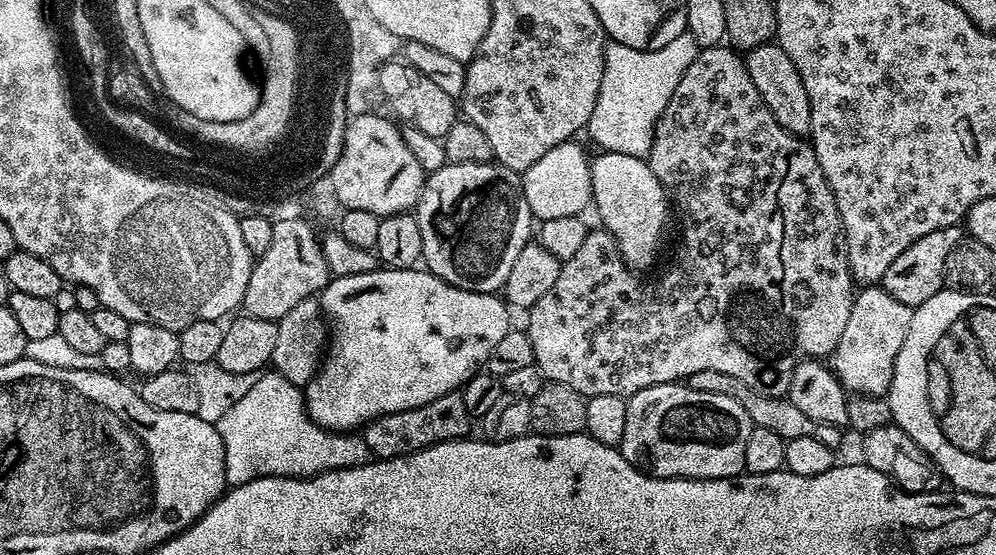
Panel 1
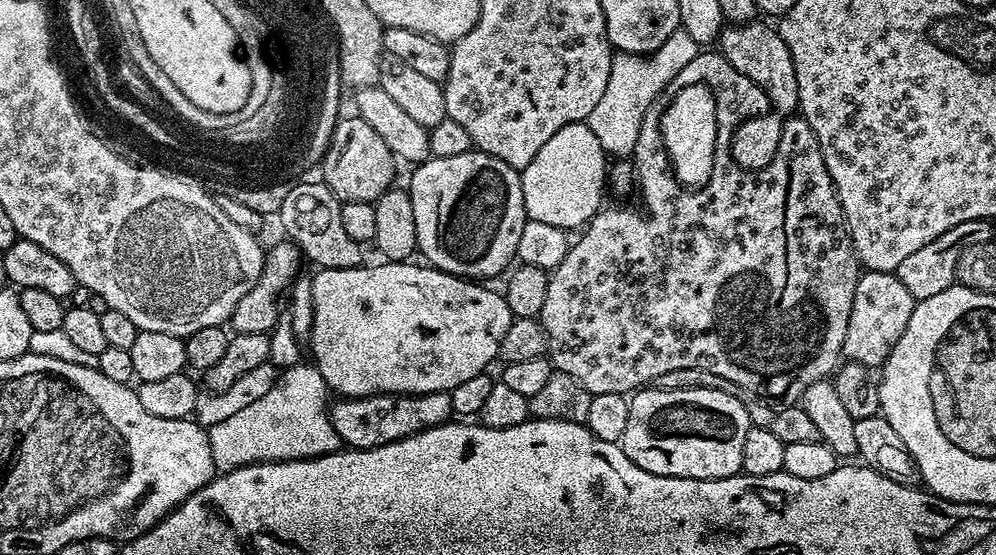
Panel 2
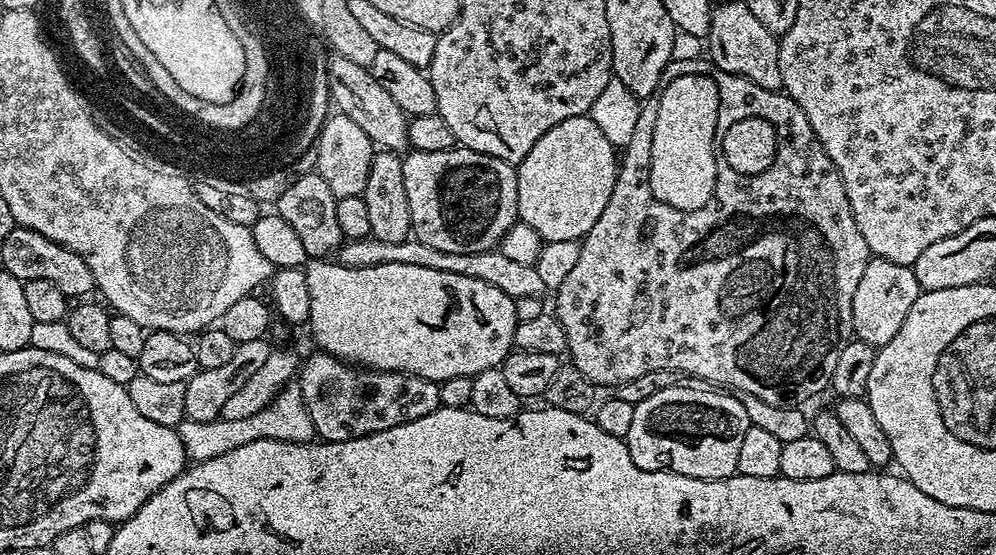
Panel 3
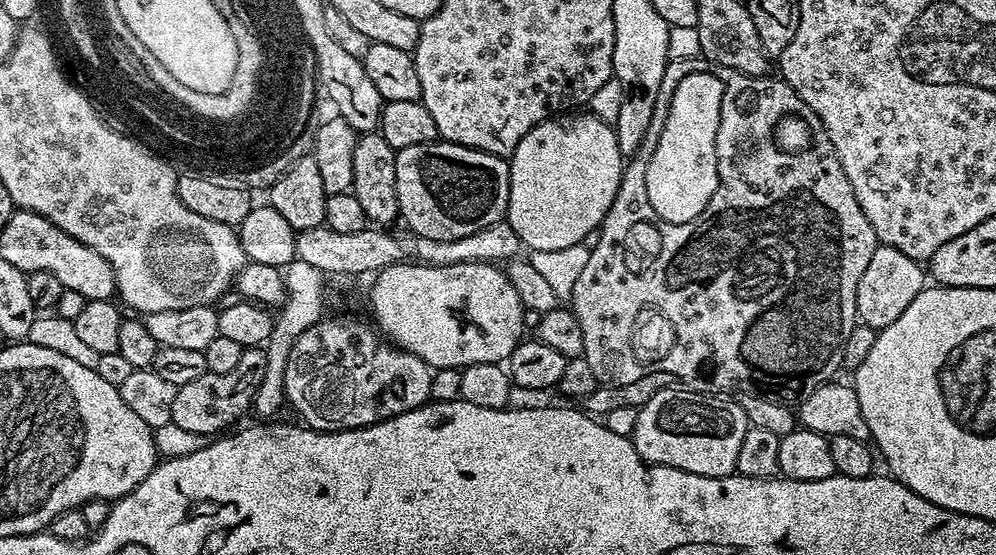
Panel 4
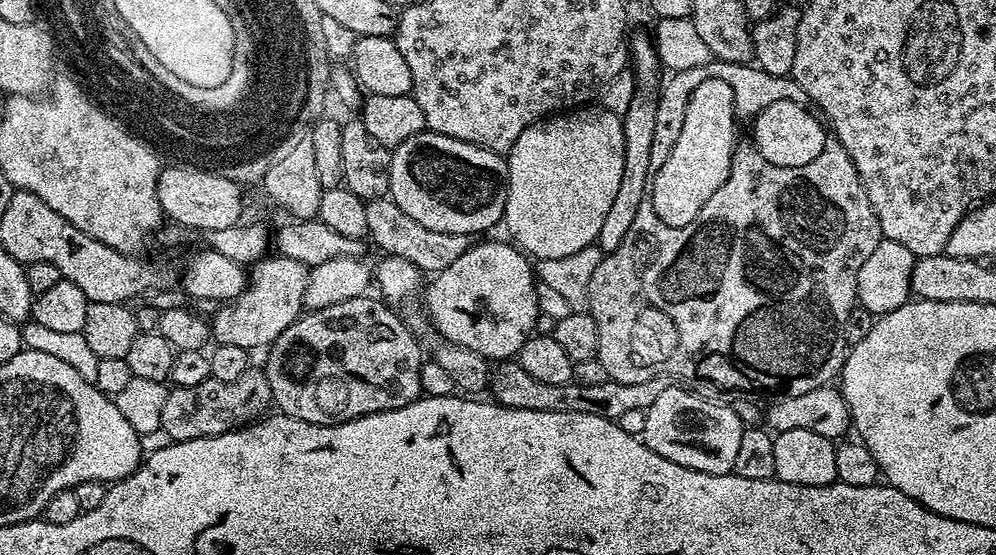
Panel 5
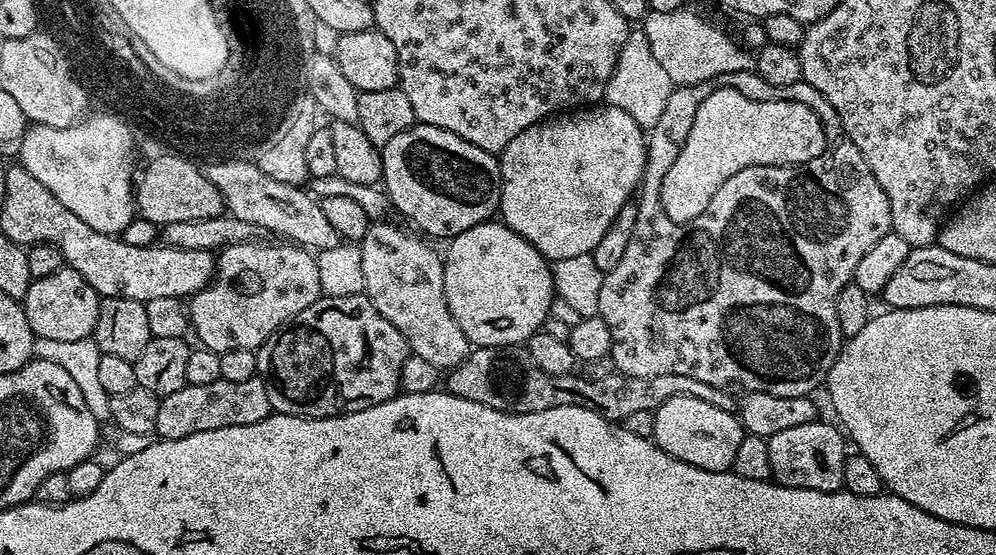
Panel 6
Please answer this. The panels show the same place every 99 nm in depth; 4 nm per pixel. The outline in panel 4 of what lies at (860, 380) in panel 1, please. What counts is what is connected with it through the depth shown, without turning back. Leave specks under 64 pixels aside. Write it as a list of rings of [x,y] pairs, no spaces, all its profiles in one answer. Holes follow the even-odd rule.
[[[877,243],[858,282],[856,314],[859,323],[879,330],[895,322],[906,311],[906,306],[910,306],[910,302],[914,302],[914,298],[918,298],[918,294],[926,287],[926,272],[920,268],[923,268],[921,261],[906,258],[906,254],[902,254],[902,250],[894,250],[894,246]]]

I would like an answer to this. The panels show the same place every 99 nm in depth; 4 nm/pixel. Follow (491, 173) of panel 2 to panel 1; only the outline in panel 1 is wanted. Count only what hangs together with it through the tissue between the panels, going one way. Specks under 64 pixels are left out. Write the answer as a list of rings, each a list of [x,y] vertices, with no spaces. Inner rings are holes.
[[[495,162],[447,163],[438,170],[427,173],[414,215],[418,230],[422,230],[422,260],[427,271],[448,284],[471,292],[499,293],[518,259],[518,254],[521,254],[534,236],[534,217],[526,202],[521,173]]]

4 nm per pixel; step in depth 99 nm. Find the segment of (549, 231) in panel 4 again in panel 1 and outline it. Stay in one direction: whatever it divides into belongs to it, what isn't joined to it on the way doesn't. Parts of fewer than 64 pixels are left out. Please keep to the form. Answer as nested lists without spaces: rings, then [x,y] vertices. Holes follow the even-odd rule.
[[[576,142],[554,146],[534,166],[522,173],[522,183],[526,202],[537,221],[567,216],[580,216],[584,207],[589,207],[592,199],[592,166],[589,153],[584,153]]]

